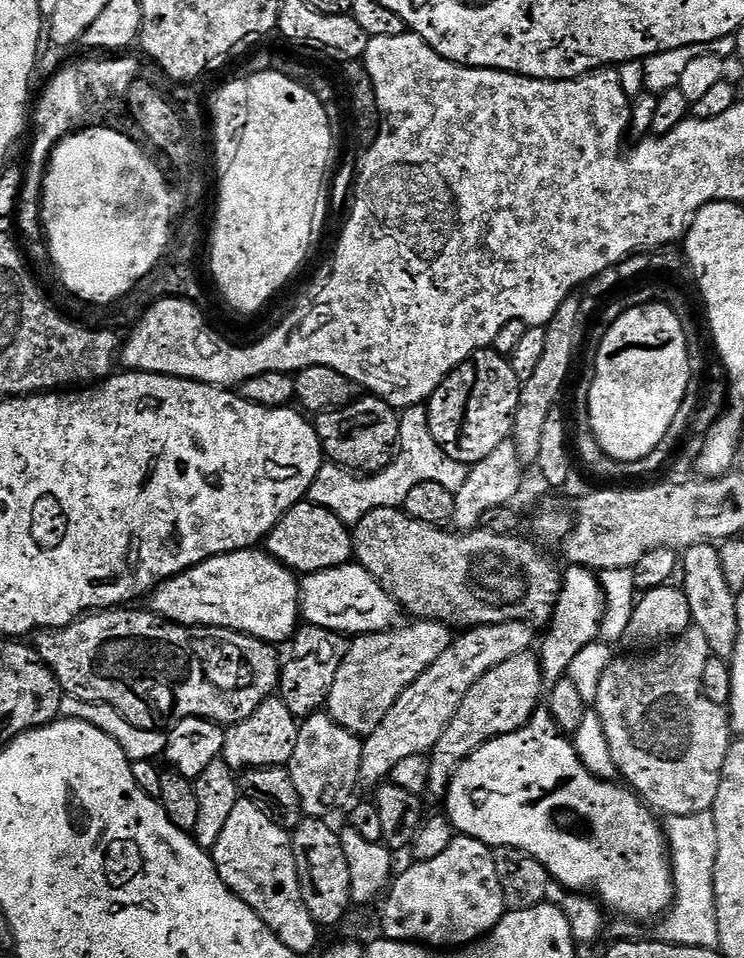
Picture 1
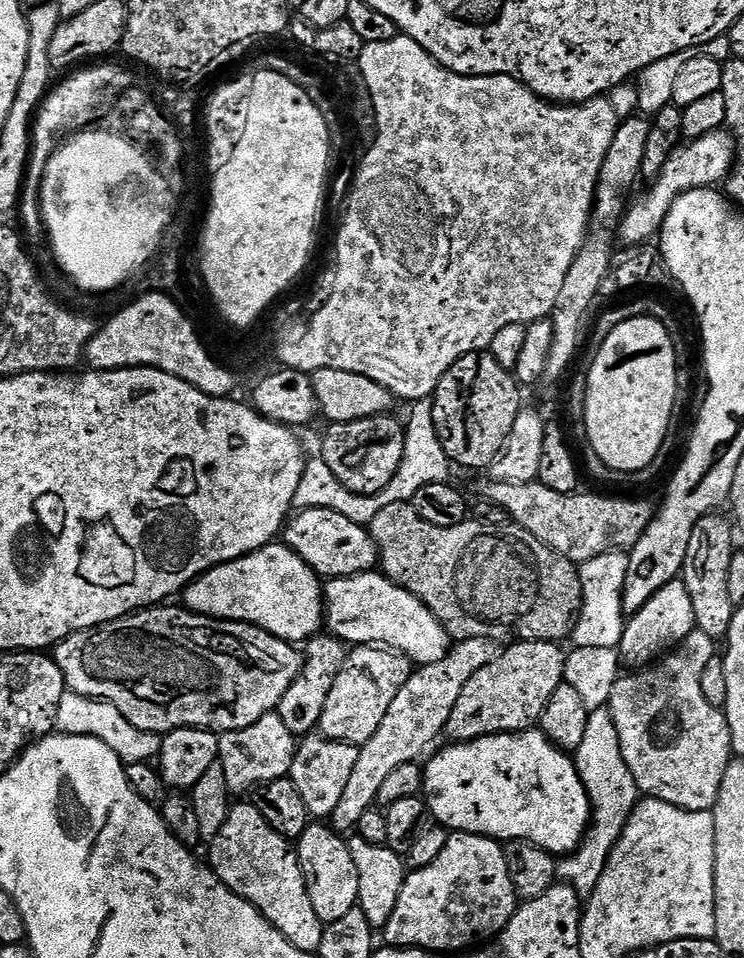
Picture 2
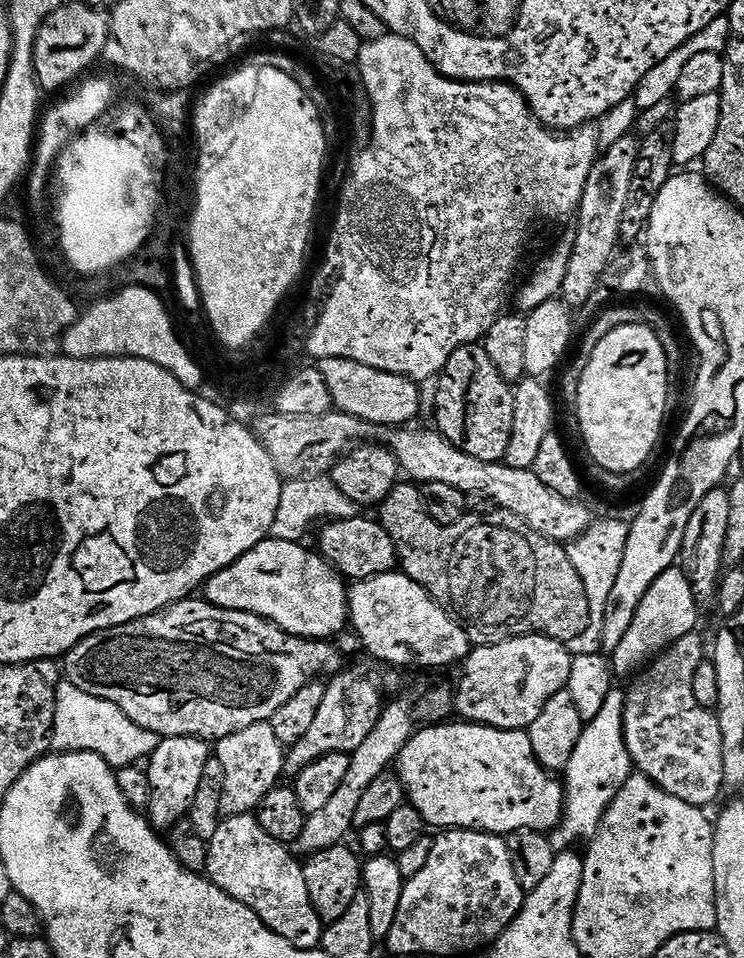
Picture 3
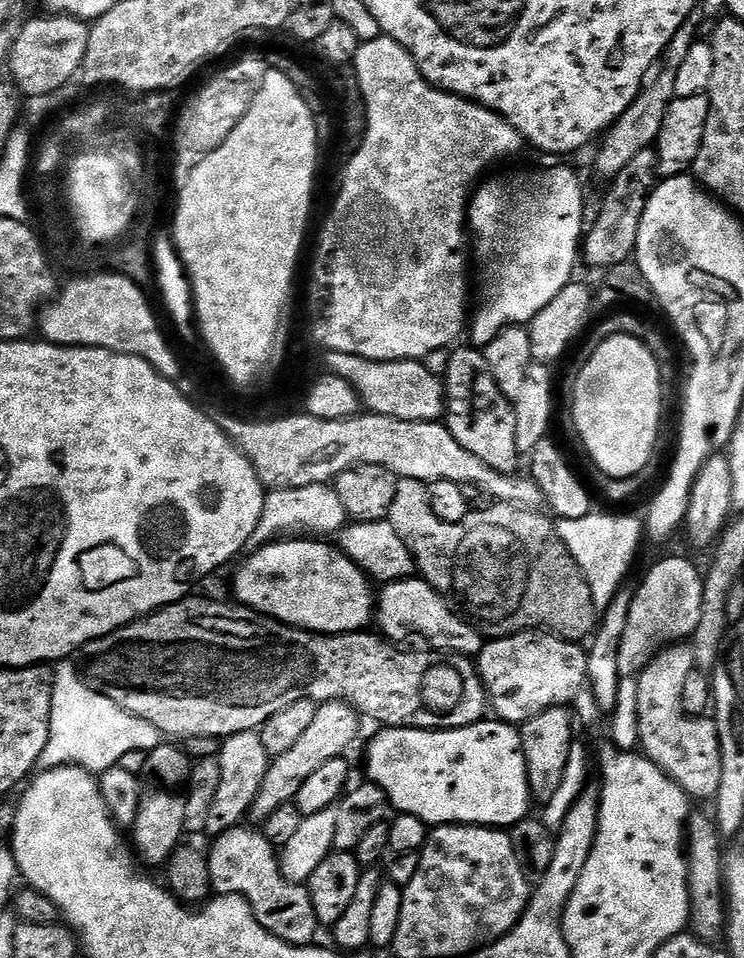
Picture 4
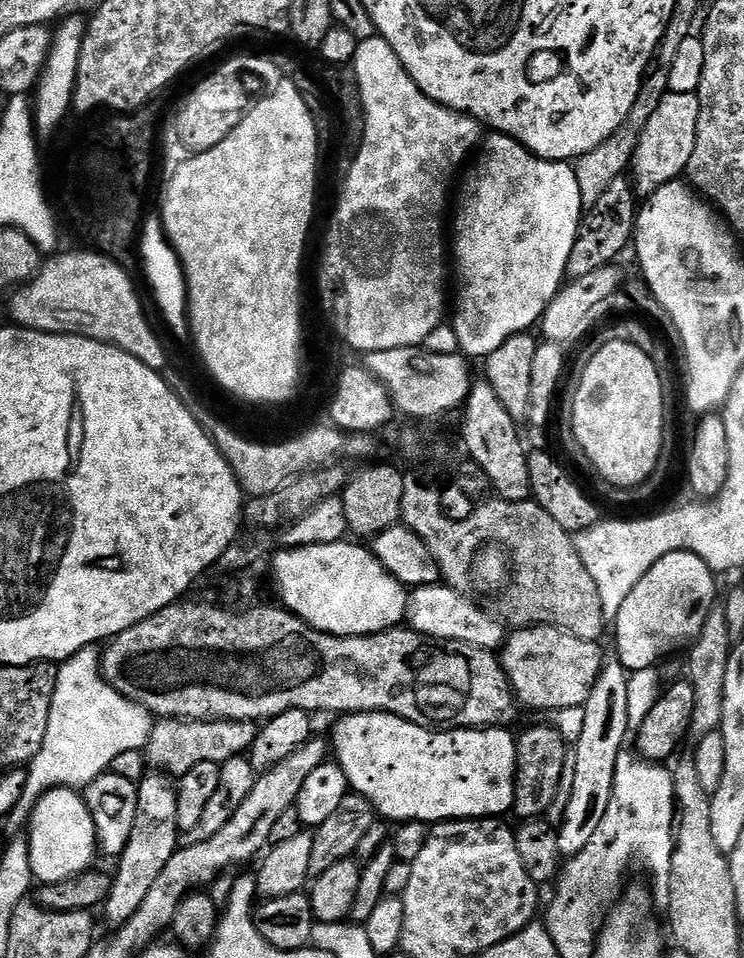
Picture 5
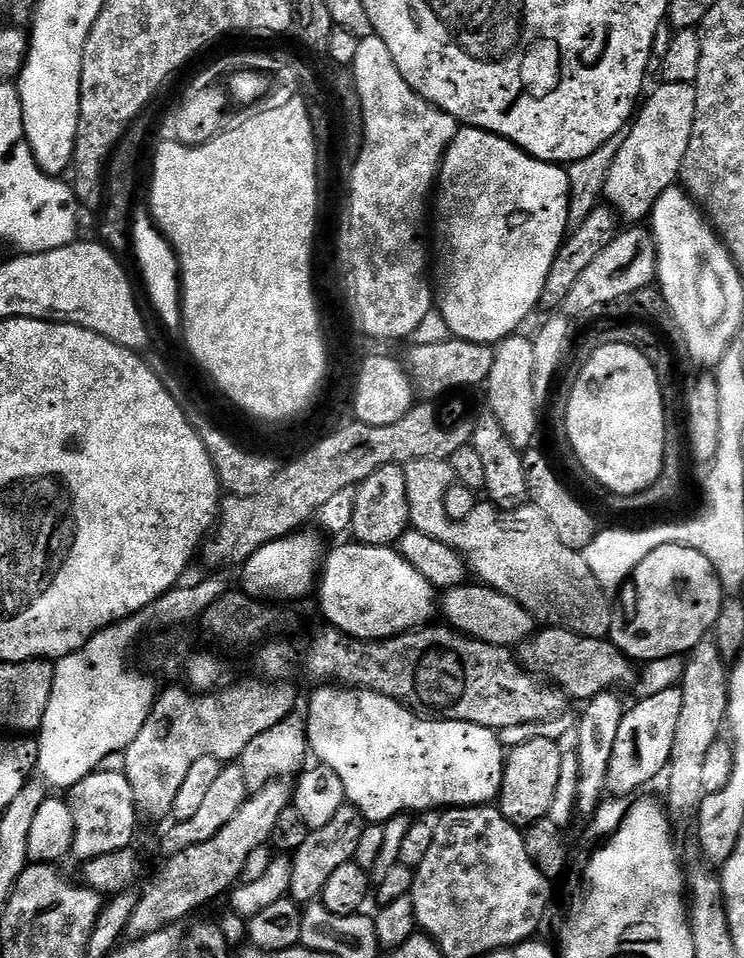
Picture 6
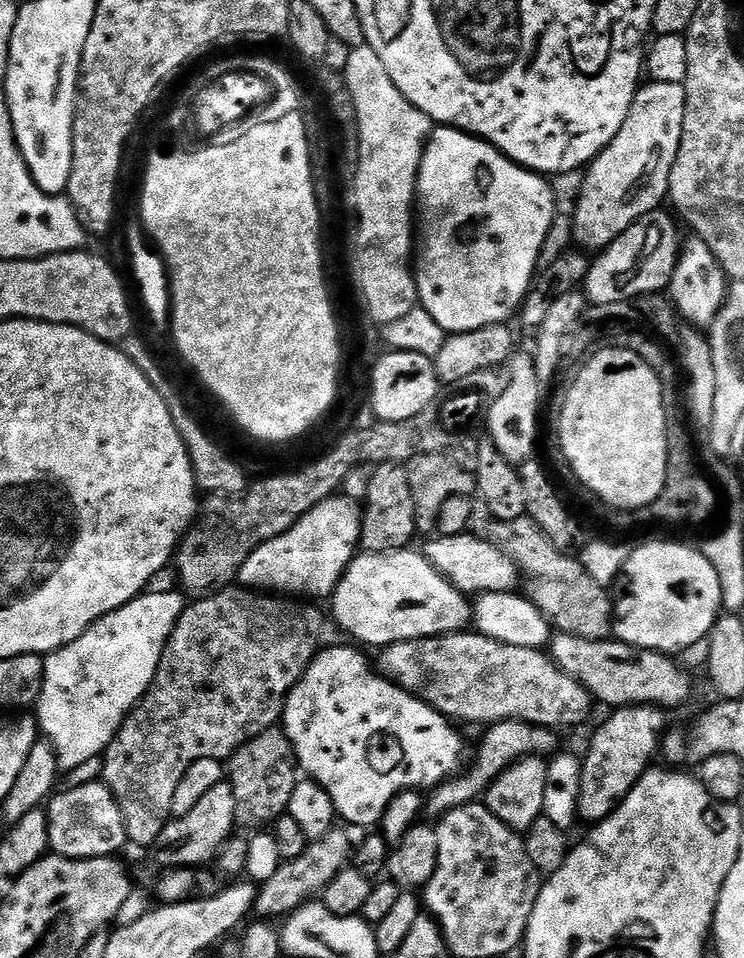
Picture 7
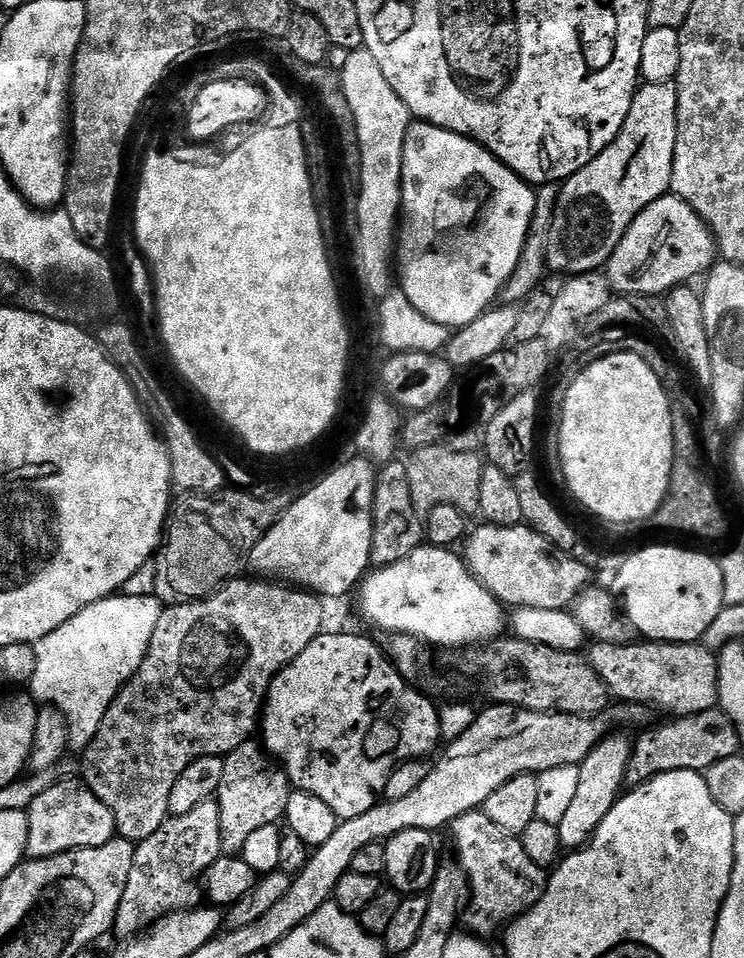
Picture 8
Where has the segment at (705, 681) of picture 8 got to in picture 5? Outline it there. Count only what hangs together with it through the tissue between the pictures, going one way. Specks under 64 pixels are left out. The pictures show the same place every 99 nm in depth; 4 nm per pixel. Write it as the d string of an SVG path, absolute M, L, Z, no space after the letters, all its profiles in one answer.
M546 624L529 626L513 633L502 645L502 663L517 701L523 707L525 704L528 708L537 708L543 714L557 708L584 707L606 663L606 655L599 648L601 645Z

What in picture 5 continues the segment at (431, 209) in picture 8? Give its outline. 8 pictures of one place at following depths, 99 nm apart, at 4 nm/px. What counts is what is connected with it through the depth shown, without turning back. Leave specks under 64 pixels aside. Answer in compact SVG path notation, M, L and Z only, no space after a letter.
M492 134L483 141L482 152L484 148L484 157L476 164L476 169L468 176L468 181L464 184L464 189L460 192L460 201L455 201L454 212L456 208L456 241L451 241L450 256L454 261L454 276L460 279L460 293L455 293L454 304L456 300L456 313L451 313L450 325L458 336L460 343L459 351L465 357L480 356L486 358L502 346L512 336L518 336L535 329L539 325L544 311L548 308L548 303L560 293L562 285L566 280L566 262L570 262L570 250L574 250L574 242L578 238L580 222L585 215L582 206L582 197L579 194L578 178L576 169L571 163L562 160L543 160L538 158L528 149L523 148L512 136L503 134Z

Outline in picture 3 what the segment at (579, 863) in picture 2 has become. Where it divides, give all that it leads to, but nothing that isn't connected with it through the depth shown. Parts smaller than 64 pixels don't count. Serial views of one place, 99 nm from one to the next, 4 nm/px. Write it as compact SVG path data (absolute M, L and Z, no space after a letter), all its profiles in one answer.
M612 690L609 693L598 716L585 723L582 738L578 738L578 746L574 746L574 754L564 767L564 812L560 815L560 823L548 836L556 853L575 849L579 840L587 841L596 833L596 827L611 806L612 799L633 775L634 765L624 741L624 697L623 691Z

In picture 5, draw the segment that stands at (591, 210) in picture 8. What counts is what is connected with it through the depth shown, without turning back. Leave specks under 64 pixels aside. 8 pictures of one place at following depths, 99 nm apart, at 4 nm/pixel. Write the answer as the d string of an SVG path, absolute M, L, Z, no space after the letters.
M668 91L658 103L658 108L646 122L645 129L642 130L636 155L633 157L630 167L631 175L636 175L634 187L637 197L650 197L662 185L671 184L687 173L690 154L694 154L699 109L700 97L696 92L678 94Z

